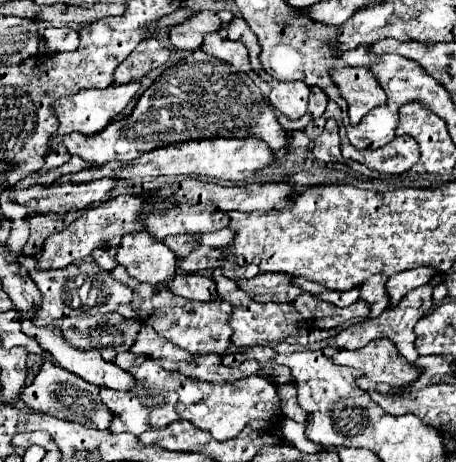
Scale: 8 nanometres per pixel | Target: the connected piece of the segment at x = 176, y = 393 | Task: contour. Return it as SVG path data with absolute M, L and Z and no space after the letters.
M146 360L142 366L136 366L130 372L138 380L138 386L134 390L100 390L102 402L114 412L114 420L110 424L112 434L130 432L134 436L140 436L148 430L160 430L176 420L190 420L194 426L208 430L216 440L226 442L232 440L254 418L264 420L280 416L278 388L260 376L248 376L224 384L202 382L176 370L164 370L152 360Z

